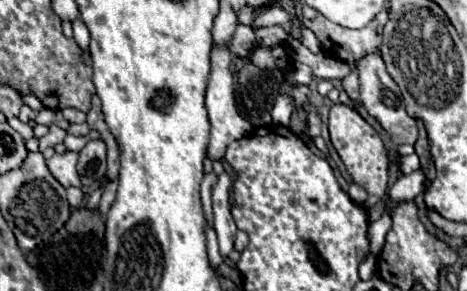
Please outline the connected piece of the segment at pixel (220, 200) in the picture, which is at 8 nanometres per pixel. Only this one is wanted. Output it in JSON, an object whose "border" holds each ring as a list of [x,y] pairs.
{"border":[[[222,173],[218,183],[214,185],[214,193],[212,193],[214,229],[218,233],[218,245],[220,245],[222,257],[228,257],[234,251],[234,237],[236,237],[236,231],[238,231],[238,227],[232,219],[232,213],[230,213],[230,203],[228,203],[230,185],[232,185],[230,175]]]}

